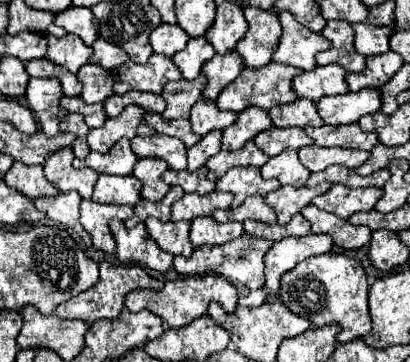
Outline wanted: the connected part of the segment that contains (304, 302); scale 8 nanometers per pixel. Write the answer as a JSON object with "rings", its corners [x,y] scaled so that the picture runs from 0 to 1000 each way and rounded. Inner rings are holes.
{"rings":[[[798,696],[759,707],[729,724],[715,746],[695,751],[685,762],[680,823],[710,862],[749,878],[773,906],[793,901],[798,890],[822,890],[832,901],[822,939],[837,950],[895,928],[910,906],[895,851],[895,807],[900,785],[885,735],[841,702]]]}

